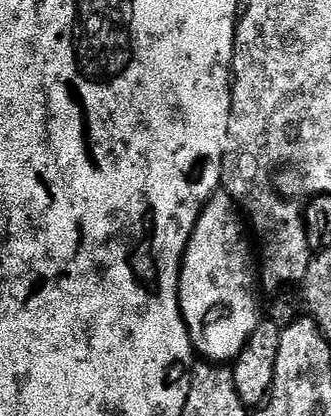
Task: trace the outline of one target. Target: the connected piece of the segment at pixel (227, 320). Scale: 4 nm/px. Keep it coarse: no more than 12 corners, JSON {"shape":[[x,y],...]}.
{"shape":[[227,192],[179,271],[204,362],[234,362],[261,320],[257,253]]}

